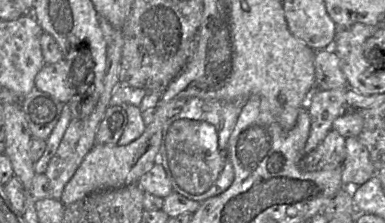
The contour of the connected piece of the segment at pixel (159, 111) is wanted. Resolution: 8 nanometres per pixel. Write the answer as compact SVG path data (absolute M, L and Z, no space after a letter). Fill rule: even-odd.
M173 97L170 101L163 101L161 99L161 102L155 109L153 121L146 127L144 133L138 139L128 145L95 144L66 184L60 198L61 202L64 205L69 205L97 191L117 189L137 183L156 163L165 122L179 114L188 99L190 98Z

